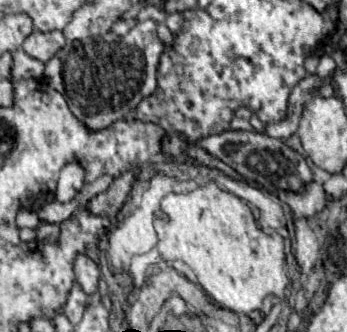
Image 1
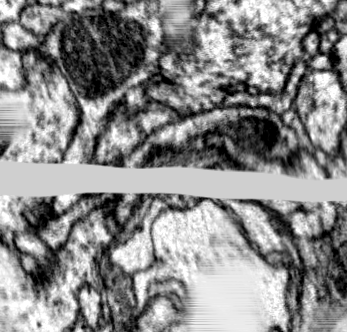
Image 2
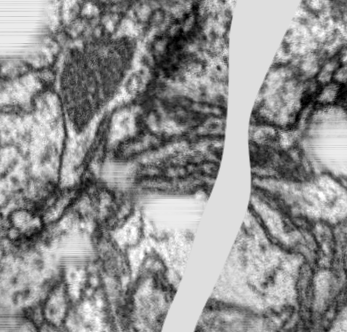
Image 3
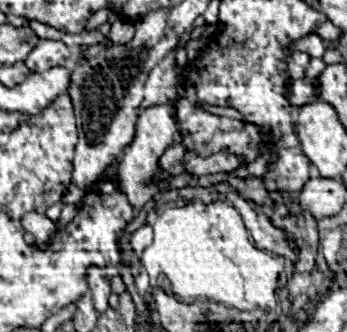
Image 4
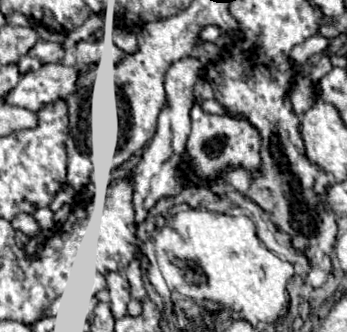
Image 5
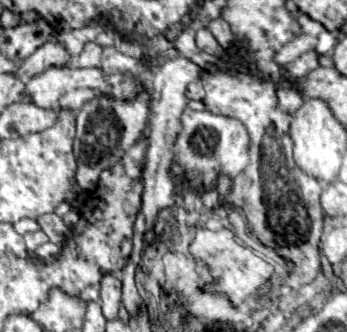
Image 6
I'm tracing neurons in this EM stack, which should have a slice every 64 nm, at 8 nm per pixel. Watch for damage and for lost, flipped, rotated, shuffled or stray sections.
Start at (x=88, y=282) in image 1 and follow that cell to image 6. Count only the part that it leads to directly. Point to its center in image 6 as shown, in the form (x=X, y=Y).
(x=111, y=289)

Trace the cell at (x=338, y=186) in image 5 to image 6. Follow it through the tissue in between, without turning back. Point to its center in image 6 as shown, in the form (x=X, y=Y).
(x=338, y=200)

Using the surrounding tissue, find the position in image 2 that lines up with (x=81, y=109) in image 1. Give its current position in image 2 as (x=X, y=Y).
(x=81, y=86)

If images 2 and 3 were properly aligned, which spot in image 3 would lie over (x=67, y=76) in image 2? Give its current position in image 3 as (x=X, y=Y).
(x=60, y=98)

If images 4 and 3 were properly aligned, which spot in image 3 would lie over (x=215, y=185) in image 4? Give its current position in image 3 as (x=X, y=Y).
(x=198, y=181)

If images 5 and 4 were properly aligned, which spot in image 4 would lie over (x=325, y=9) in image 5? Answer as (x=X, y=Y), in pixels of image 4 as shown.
(x=309, y=7)

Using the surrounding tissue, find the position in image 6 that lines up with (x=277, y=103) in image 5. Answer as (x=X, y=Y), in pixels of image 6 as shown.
(x=271, y=98)

